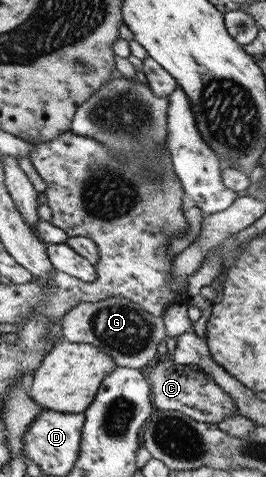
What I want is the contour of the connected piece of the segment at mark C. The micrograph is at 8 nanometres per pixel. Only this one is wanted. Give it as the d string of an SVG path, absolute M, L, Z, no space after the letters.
M170 356L161 358L153 368L145 368L143 375L150 387L150 401L160 410L178 411L193 421L217 424L223 419L238 414L236 403L214 381L196 365L180 365Z

